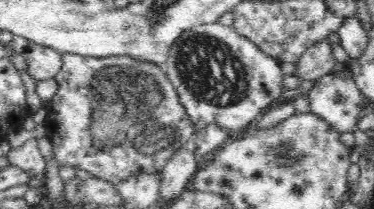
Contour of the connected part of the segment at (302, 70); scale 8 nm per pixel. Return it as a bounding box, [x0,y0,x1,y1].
[293,40,335,83]

